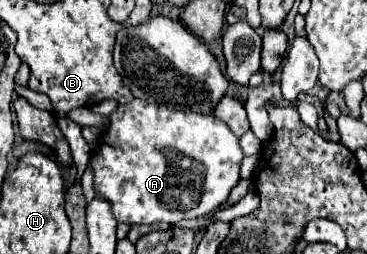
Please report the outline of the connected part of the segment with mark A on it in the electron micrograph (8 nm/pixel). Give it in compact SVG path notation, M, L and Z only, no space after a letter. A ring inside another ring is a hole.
M134 99L128 105L118 105L100 141L100 153L92 159L94 189L112 203L112 213L122 223L176 225L182 219L208 215L228 199L232 185L240 181L238 169L244 153L238 145L238 137L212 115L200 117L198 113L172 111L164 105Z

